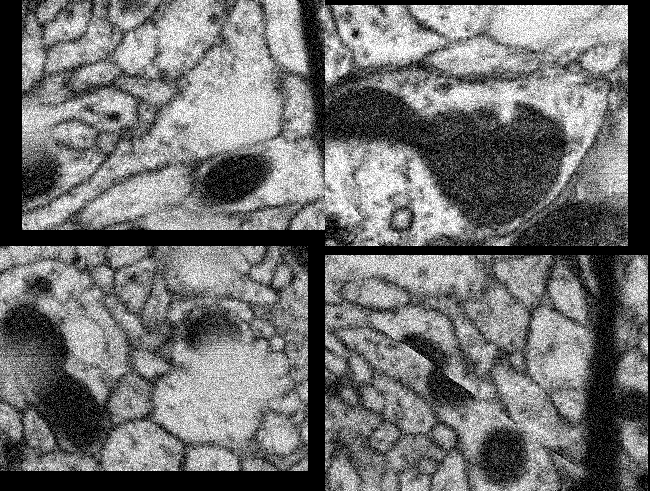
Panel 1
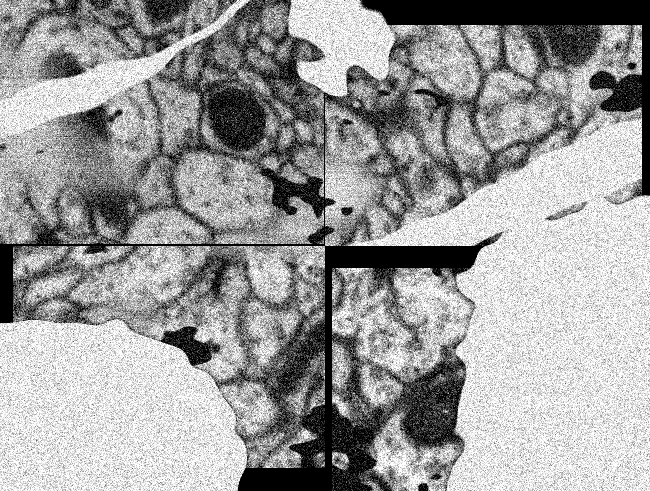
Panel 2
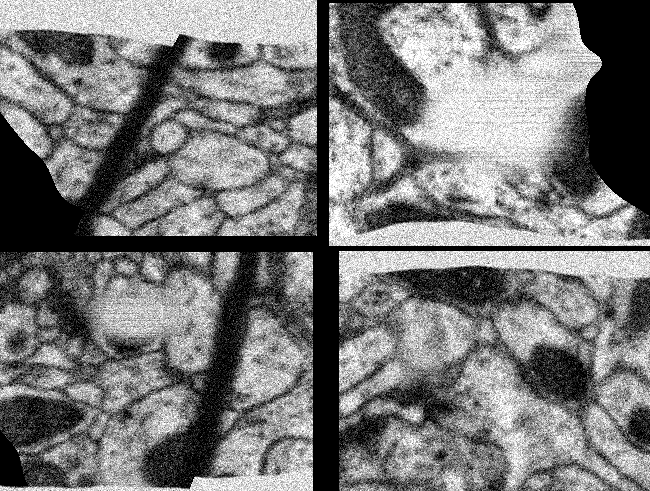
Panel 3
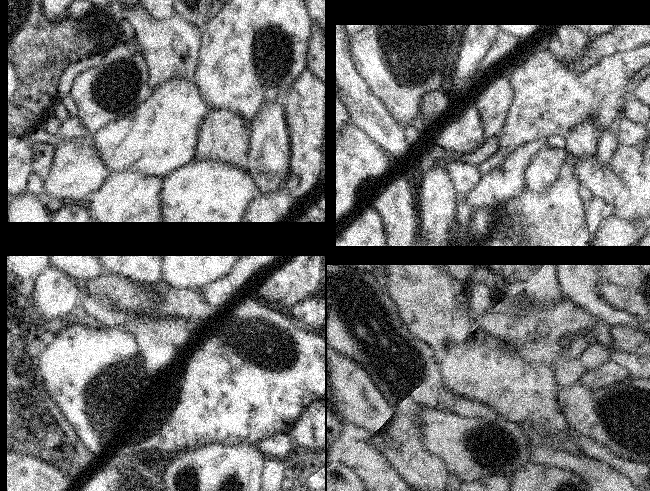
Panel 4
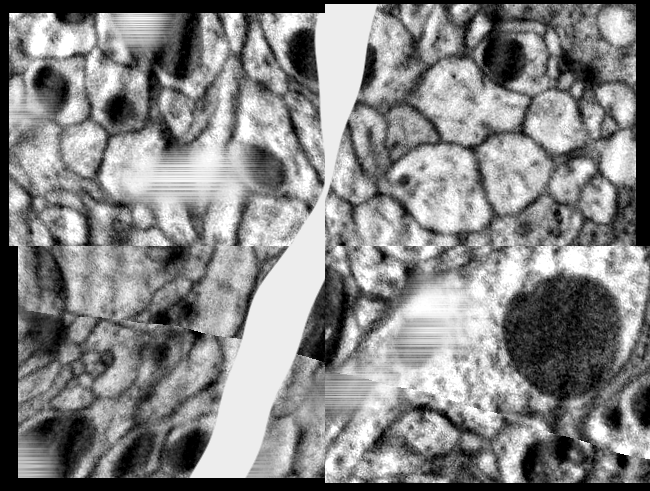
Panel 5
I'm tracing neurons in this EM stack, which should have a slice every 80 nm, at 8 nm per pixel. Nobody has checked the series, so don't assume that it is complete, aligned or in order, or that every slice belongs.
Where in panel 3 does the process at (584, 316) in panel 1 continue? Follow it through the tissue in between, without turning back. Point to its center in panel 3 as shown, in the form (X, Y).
(141, 179)

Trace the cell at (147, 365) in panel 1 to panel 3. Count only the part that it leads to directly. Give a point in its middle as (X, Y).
(126, 379)

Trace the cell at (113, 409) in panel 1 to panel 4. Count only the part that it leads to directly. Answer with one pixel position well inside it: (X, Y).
(223, 137)

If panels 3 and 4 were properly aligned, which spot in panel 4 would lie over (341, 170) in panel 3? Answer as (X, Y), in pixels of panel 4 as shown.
(302, 269)

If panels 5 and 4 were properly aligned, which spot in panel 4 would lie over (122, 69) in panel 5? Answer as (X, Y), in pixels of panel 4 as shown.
(481, 58)

